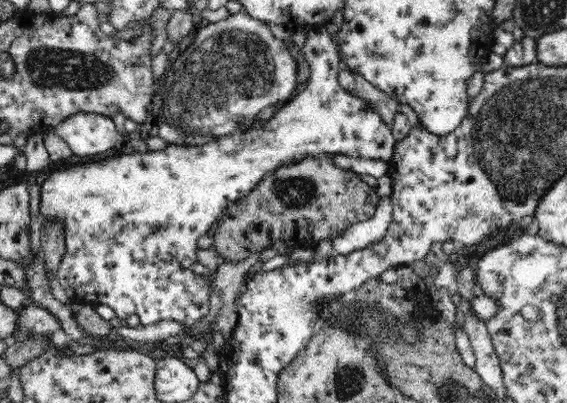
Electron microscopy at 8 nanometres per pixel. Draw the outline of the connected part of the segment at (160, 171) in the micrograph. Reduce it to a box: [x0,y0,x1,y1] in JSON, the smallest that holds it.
[39,30,397,328]

